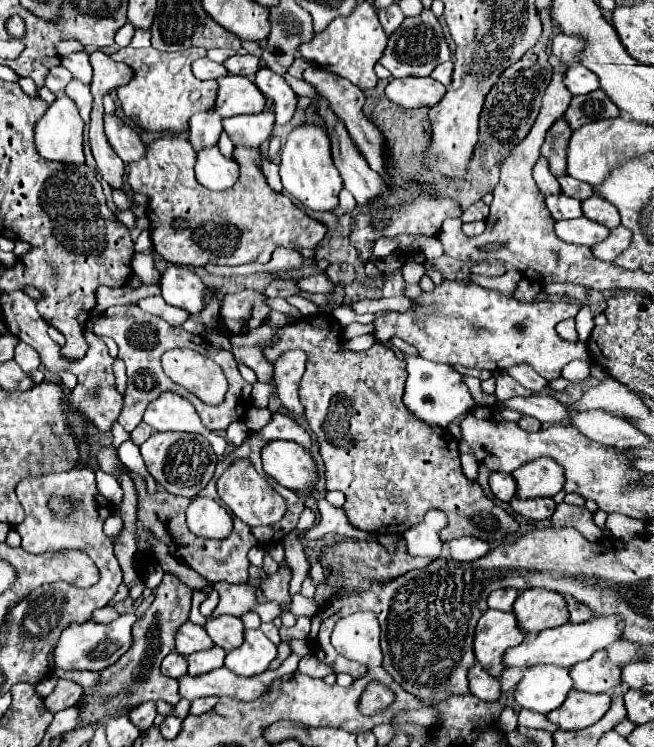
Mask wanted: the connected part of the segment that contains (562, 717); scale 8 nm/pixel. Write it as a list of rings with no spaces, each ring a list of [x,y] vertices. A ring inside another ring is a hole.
[[[572,689],[572,693],[568,693],[568,701],[564,701],[560,709],[548,713],[548,719],[556,723],[560,729],[574,731],[596,723],[606,715],[608,709],[610,709],[610,695],[606,693],[588,695]]]

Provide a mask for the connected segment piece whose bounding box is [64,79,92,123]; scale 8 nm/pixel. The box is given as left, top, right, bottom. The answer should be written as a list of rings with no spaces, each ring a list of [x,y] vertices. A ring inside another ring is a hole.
[[[72,79],[64,91],[80,109],[80,115],[84,119],[84,123],[90,121],[90,111],[92,111],[92,95],[90,95],[90,89],[86,85],[82,85],[80,81]]]

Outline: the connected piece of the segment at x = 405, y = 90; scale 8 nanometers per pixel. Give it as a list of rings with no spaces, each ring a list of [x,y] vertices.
[[[404,77],[392,79],[386,87],[386,95],[390,101],[400,107],[434,107],[446,93],[446,87],[434,81],[432,77]]]

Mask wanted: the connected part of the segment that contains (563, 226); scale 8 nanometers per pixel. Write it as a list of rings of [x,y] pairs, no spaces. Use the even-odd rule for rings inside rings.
[[[586,217],[580,219],[566,219],[566,221],[556,221],[556,235],[566,241],[566,243],[576,243],[576,245],[586,245],[592,247],[608,237],[608,227],[594,223]]]

